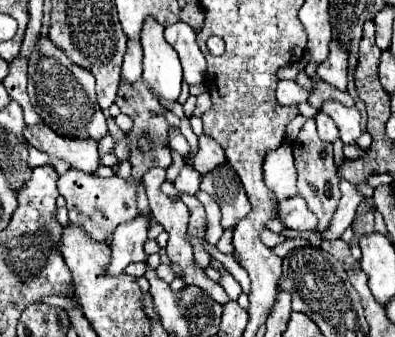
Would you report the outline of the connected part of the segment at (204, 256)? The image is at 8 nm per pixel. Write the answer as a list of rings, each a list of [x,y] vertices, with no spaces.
[[[190,231],[187,232],[187,238],[193,246],[196,265],[205,270],[209,267],[211,256],[204,250],[204,240],[194,237]]]

